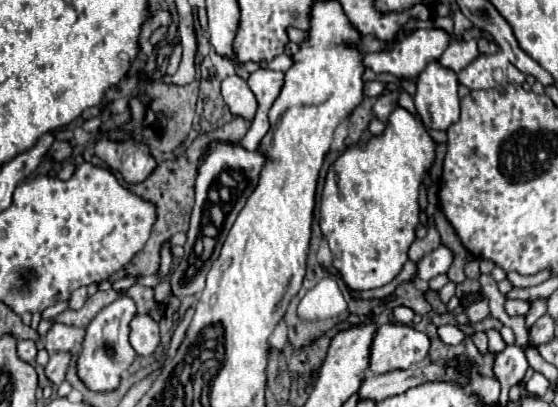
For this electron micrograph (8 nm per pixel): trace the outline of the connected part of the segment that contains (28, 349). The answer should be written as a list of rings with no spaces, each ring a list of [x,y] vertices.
[[[20,340],[16,346],[18,358],[24,362],[32,362],[36,358],[36,344],[32,340]]]

